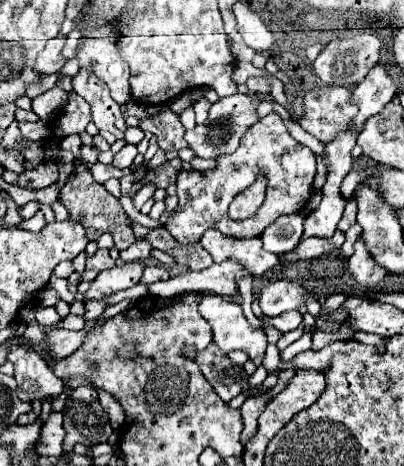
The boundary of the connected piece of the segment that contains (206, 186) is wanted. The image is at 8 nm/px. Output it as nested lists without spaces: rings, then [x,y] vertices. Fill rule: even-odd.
[[[271,113],[247,129],[235,153],[219,155],[215,159],[213,169],[201,171],[201,187],[197,187],[195,169],[191,171],[183,169],[177,175],[177,195],[179,195],[181,211],[165,227],[183,245],[199,241],[207,229],[217,229],[223,235],[235,237],[235,239],[259,237],[265,231],[265,227],[269,227],[277,217],[291,215],[295,211],[301,211],[307,205],[313,193],[313,177],[315,177],[313,153],[289,135],[287,127],[283,125],[277,113]],[[261,169],[265,169],[265,175],[269,181],[267,195],[261,209],[245,221],[233,221],[227,215],[229,203],[235,199],[235,195],[239,195],[245,187],[249,187],[257,179],[257,173]]]

